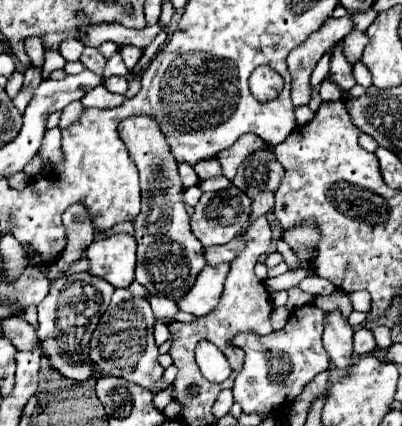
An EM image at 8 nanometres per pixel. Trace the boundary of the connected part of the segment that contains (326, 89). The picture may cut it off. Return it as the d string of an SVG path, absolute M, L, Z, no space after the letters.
M326 79L322 82L319 94L324 101L335 101L339 100L342 97L342 92L339 87L332 83L332 81L327 81Z

